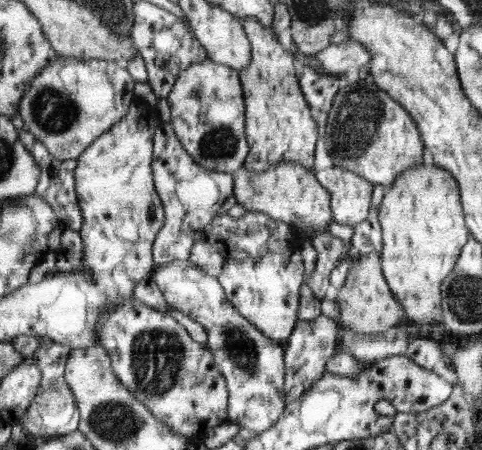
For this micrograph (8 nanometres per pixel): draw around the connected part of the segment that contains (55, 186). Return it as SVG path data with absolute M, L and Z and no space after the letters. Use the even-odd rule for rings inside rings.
M25 128L19 129L19 140L23 141L23 144L27 144L26 147L36 158L40 168L42 168L42 177L35 194L43 197L55 209L55 215L62 222L64 229L79 231L84 226L84 217L81 212L82 208L80 208L80 203L78 202L79 197L76 189L75 170L78 165L78 160L71 160L68 163L56 160L46 145L41 143L31 131L27 131Z

